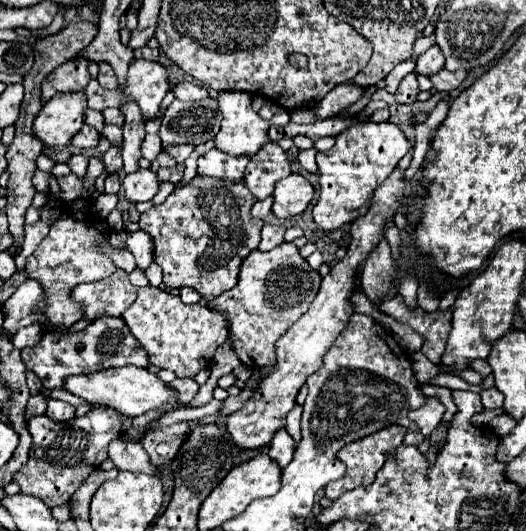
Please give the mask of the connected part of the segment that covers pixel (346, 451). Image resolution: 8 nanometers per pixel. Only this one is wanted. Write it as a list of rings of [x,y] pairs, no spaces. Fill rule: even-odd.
[[[389,426],[381,432],[375,432],[373,436],[367,436],[365,440],[357,440],[353,444],[347,444],[339,456],[347,464],[347,472],[341,480],[325,486],[325,496],[329,500],[337,500],[341,494],[359,488],[369,486],[375,480],[375,474],[381,470],[381,466],[387,460],[387,452],[391,448],[399,448],[405,438],[403,426]]]

